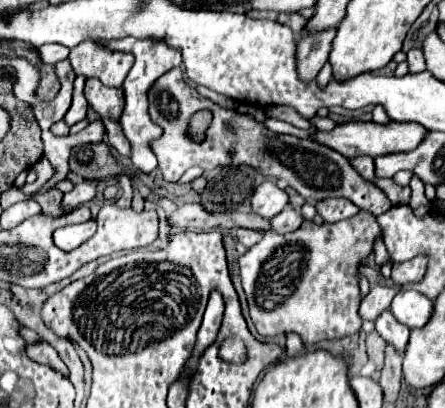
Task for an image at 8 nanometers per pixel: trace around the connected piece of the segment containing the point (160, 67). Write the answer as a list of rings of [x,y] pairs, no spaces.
[[[123,37],[123,39],[113,39],[113,41],[105,41],[105,45],[109,49],[119,49],[119,51],[129,51],[135,55],[135,63],[123,83],[123,91],[125,91],[125,109],[123,115],[119,119],[125,137],[131,143],[131,163],[133,167],[137,167],[141,173],[151,173],[157,167],[157,157],[151,149],[151,143],[161,137],[163,129],[159,125],[155,125],[149,119],[147,113],[147,93],[153,87],[153,83],[165,75],[167,71],[171,71],[173,67],[179,67],[181,63],[181,51],[173,49],[171,45],[165,45],[163,41],[153,41],[153,39],[135,39],[135,37]]]

